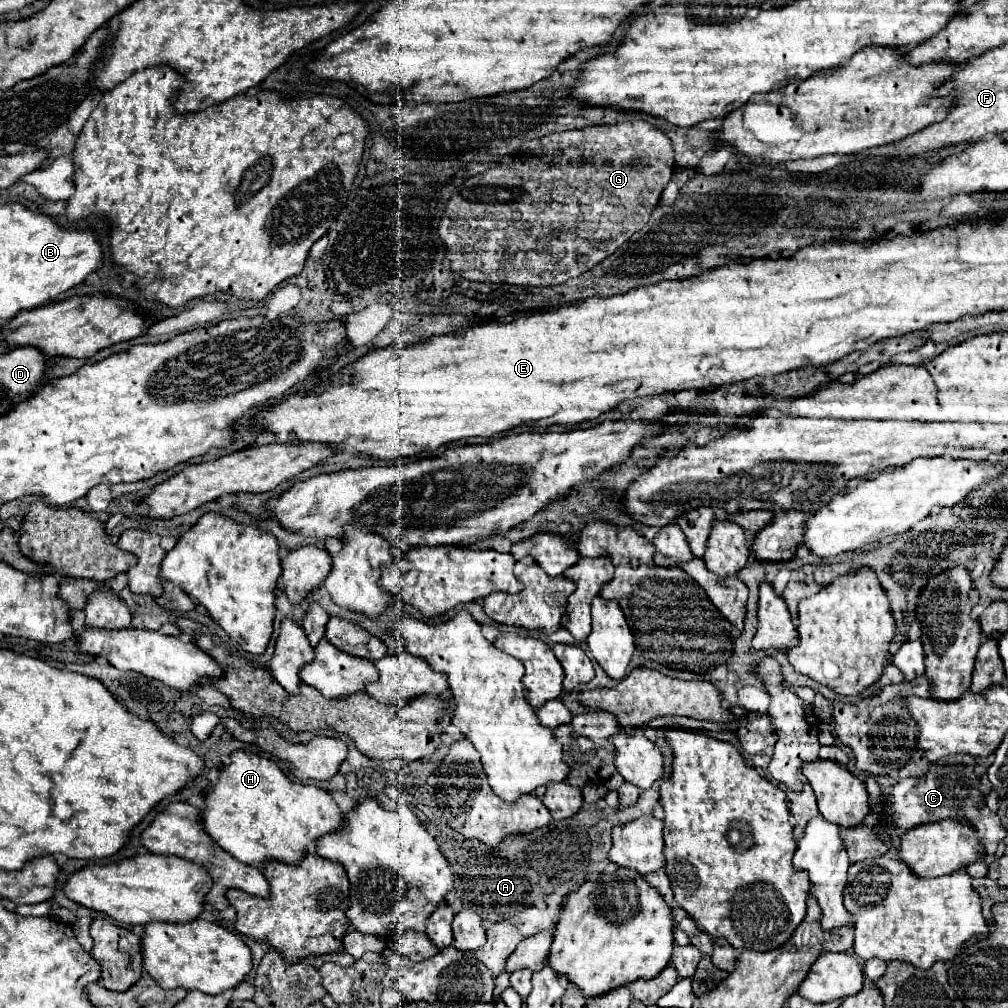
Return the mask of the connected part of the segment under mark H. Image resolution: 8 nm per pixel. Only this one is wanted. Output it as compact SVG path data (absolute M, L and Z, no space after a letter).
M234 750L230 764L218 770L218 784L204 794L200 824L216 844L244 864L262 864L270 858L298 864L320 836L340 828L342 818L326 790L292 782L270 758Z

